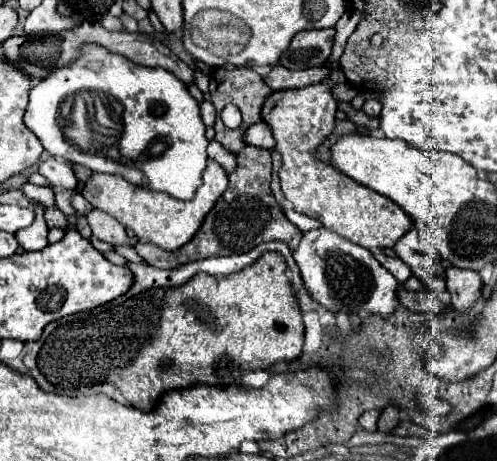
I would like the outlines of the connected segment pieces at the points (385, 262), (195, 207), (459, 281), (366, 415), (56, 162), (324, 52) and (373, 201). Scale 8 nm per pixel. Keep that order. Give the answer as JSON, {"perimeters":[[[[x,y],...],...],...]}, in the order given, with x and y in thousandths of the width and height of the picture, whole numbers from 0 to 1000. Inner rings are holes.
{"perimeters":[[[[755,547],[755,560],[767,568],[767,577],[775,577],[807,616],[827,599],[827,586],[823,586],[823,577],[807,564],[807,560],[799,560],[799,555],[775,555],[771,547]]],[[[421,343],[416,364],[408,373],[408,399],[400,403],[400,412],[380,438],[348,434],[344,425],[332,425],[328,416],[300,416],[296,408],[276,408],[260,399],[256,390],[243,390],[239,382],[227,382],[227,377],[187,377],[171,395],[163,421],[171,434],[187,443],[187,451],[207,456],[219,469],[227,469],[256,499],[264,499],[276,516],[284,516],[284,525],[304,525],[312,534],[324,534],[328,542],[360,542],[404,495],[408,473],[433,447],[433,438],[453,416],[453,408],[457,408],[457,373],[433,347]]],[[[899,581],[899,633],[920,677],[944,677],[968,646],[968,603],[952,586]]],[[[738,889],[738,894],[730,894],[726,902],[722,902],[722,920],[734,928],[734,933],[742,933],[742,937],[751,937],[751,933],[759,933],[759,907],[767,902],[767,889]]],[[[99,343],[78,356],[78,377],[95,386],[103,403],[127,403],[127,408],[151,408],[155,386],[143,369],[143,356],[123,343]]],[[[674,61],[606,65],[586,87],[586,100],[569,113],[561,139],[573,148],[638,148],[662,126],[670,82]]],[[[678,143],[642,182],[598,195],[561,195],[533,217],[525,252],[549,282],[549,295],[557,304],[553,321],[569,343],[561,369],[565,412],[573,430],[586,434],[590,456],[622,473],[638,473],[674,508],[686,508],[690,516],[702,516],[738,542],[791,538],[795,525],[831,486],[823,464],[791,434],[779,434],[779,425],[734,408],[730,399],[682,373],[674,360],[662,360],[662,351],[646,351],[634,338],[638,317],[674,282],[678,217],[670,213],[670,191],[682,178],[694,178],[694,156]]]]}

